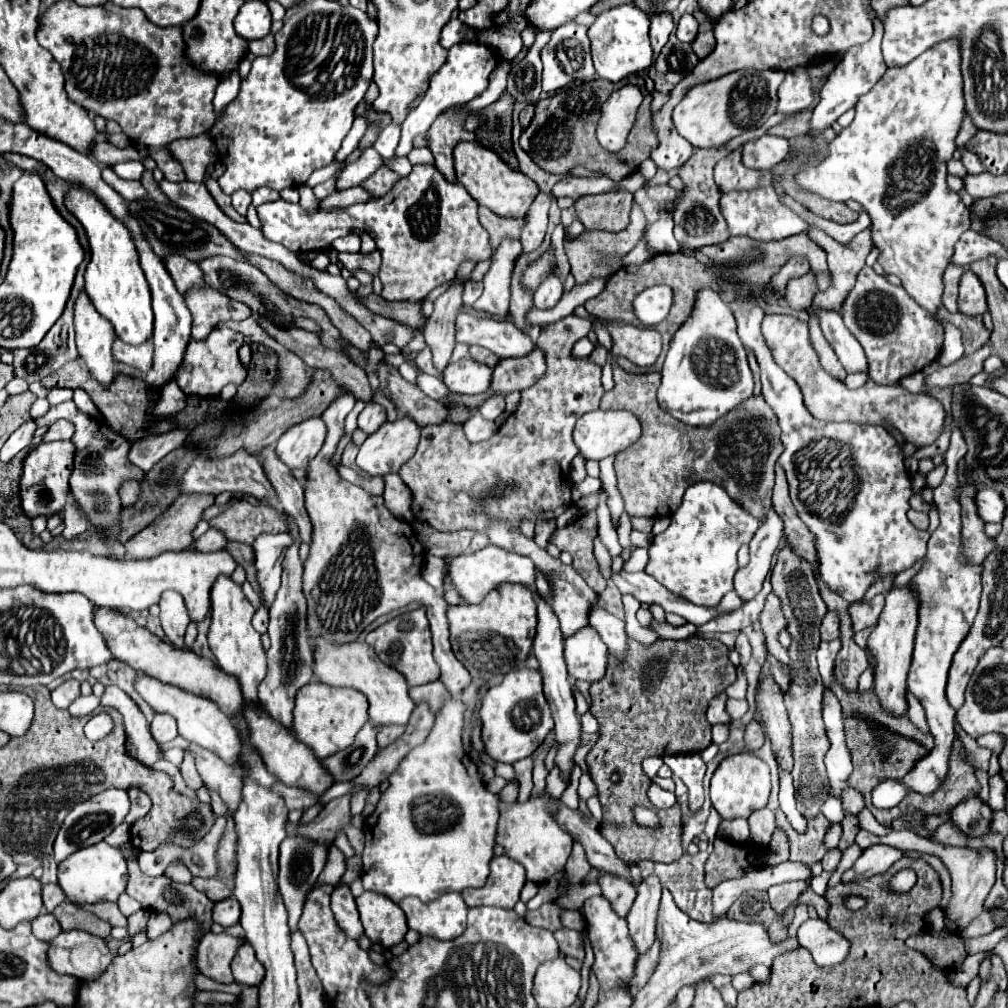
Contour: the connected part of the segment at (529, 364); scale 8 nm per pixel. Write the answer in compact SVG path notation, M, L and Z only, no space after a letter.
M533 349L527 357L499 359L493 369L491 391L507 395L511 391L523 391L531 387L545 373L545 355L541 349Z

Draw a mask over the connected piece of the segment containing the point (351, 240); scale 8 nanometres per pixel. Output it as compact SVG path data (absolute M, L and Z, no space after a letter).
M349 235L349 237L341 237L337 241L333 241L331 245L335 251L349 251L349 253L357 253L361 247L361 239L359 235Z

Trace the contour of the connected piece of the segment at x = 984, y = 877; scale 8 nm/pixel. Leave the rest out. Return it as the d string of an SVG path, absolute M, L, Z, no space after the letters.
M860 829L856 835L855 842L862 850L867 849L871 845L883 843L903 851L912 850L922 854L938 856L945 863L945 867L949 869L951 879L953 879L953 899L949 901L947 911L949 911L949 917L953 921L957 921L959 929L967 927L983 911L985 897L989 895L989 891L991 891L993 883L995 883L997 853L993 849L989 849L989 847L983 847L983 849L959 849L959 847L941 845L929 838L919 837L910 830L893 831L886 836L875 836L864 829Z

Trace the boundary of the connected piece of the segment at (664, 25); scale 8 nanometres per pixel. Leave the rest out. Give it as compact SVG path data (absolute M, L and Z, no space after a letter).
M661 13L661 15L651 17L649 37L651 37L651 47L653 47L653 57L657 57L661 53L671 31L673 31L673 19L669 13Z

